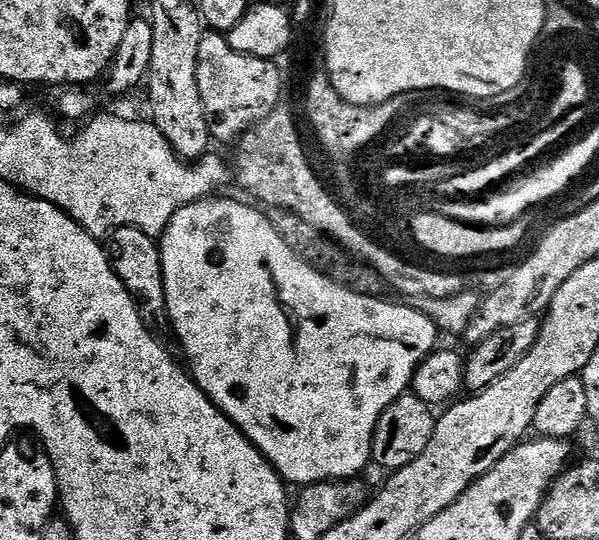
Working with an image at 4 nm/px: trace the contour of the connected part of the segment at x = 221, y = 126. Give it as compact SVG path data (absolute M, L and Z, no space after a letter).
M204 33L201 37L201 48L198 52L197 67L198 90L205 106L206 121L209 123L209 133L216 143L233 143L239 140L245 131L251 129L261 118L270 114L285 98L285 76L281 75L271 59L254 57L246 53L238 53L228 43L224 33Z

